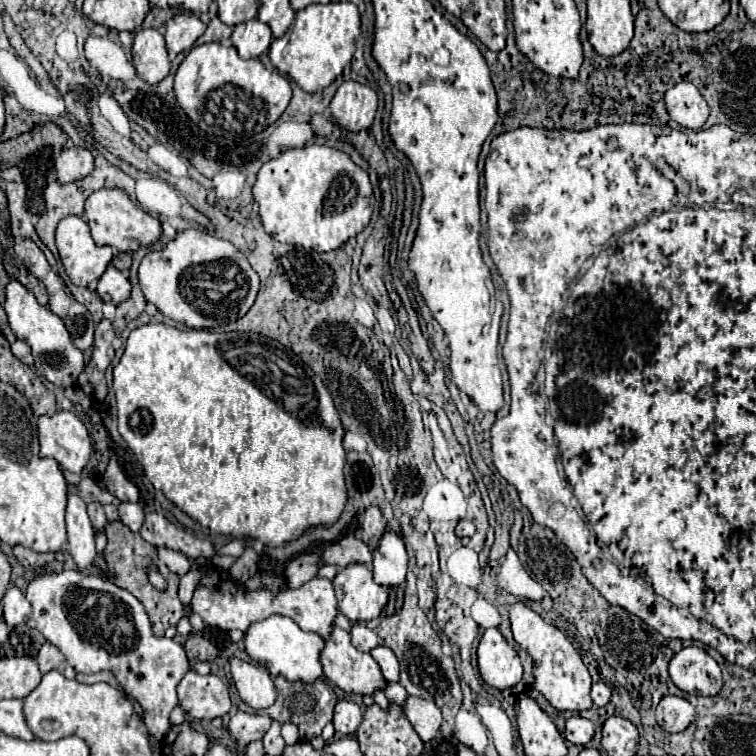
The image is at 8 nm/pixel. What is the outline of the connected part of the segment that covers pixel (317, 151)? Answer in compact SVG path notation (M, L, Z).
M308 144L304 148L288 148L288 150L282 150L278 158L268 160L256 176L252 194L260 206L260 218L262 218L264 230L274 240L302 246L304 250L314 250L318 254L338 250L350 238L360 234L370 222L372 200L374 200L368 172L356 166L346 152L320 146L320 144Z

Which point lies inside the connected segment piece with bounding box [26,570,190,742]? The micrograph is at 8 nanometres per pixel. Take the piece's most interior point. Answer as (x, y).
(98, 626)

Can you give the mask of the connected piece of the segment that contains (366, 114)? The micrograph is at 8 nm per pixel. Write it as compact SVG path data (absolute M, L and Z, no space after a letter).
M348 80L344 82L332 102L330 102L330 114L332 118L346 130L360 132L368 130L374 122L374 114L378 108L378 96L370 86L364 86L360 82Z

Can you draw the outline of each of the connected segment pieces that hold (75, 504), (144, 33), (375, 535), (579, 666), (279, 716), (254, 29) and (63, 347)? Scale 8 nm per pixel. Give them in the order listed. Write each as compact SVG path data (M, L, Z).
M68 486L68 508L66 508L66 532L68 552L80 570L86 570L96 560L94 528L86 512L86 504L74 494L74 486Z
M148 28L136 32L132 44L132 56L134 56L132 62L136 74L140 74L140 78L148 84L156 84L164 80L170 72L170 60L160 30Z
M368 506L362 514L362 522L360 522L360 528L358 528L356 536L360 540L364 540L370 550L374 550L378 540L380 540L380 532L384 532L384 528L386 528L386 518L382 516L380 508L378 506Z
M516 602L510 606L510 624L514 640L534 660L534 678L536 678L534 688L560 712L582 712L592 708L592 698L590 698L592 678L580 654L568 640L568 636L560 632L556 626L546 624L540 618L540 614L536 614L524 602Z
M314 680L314 682L280 682L278 686L278 698L276 704L262 714L268 714L272 720L278 720L280 724L292 722L300 730L302 740L310 740L312 736L318 736L322 728L332 720L332 710L334 704L338 702L332 686L328 686L324 680Z
M254 18L234 26L230 40L238 50L240 58L258 58L268 50L272 42L272 32L268 24L262 24L258 18Z
M10 280L6 286L4 310L8 314L8 322L10 322L12 332L32 348L32 356L34 356L38 374L42 374L54 386L62 386L62 388L72 386L74 380L84 370L84 356L72 344L70 334L62 322L62 318L52 314L50 308L40 306L36 302L36 296L32 292L28 292L18 280Z

